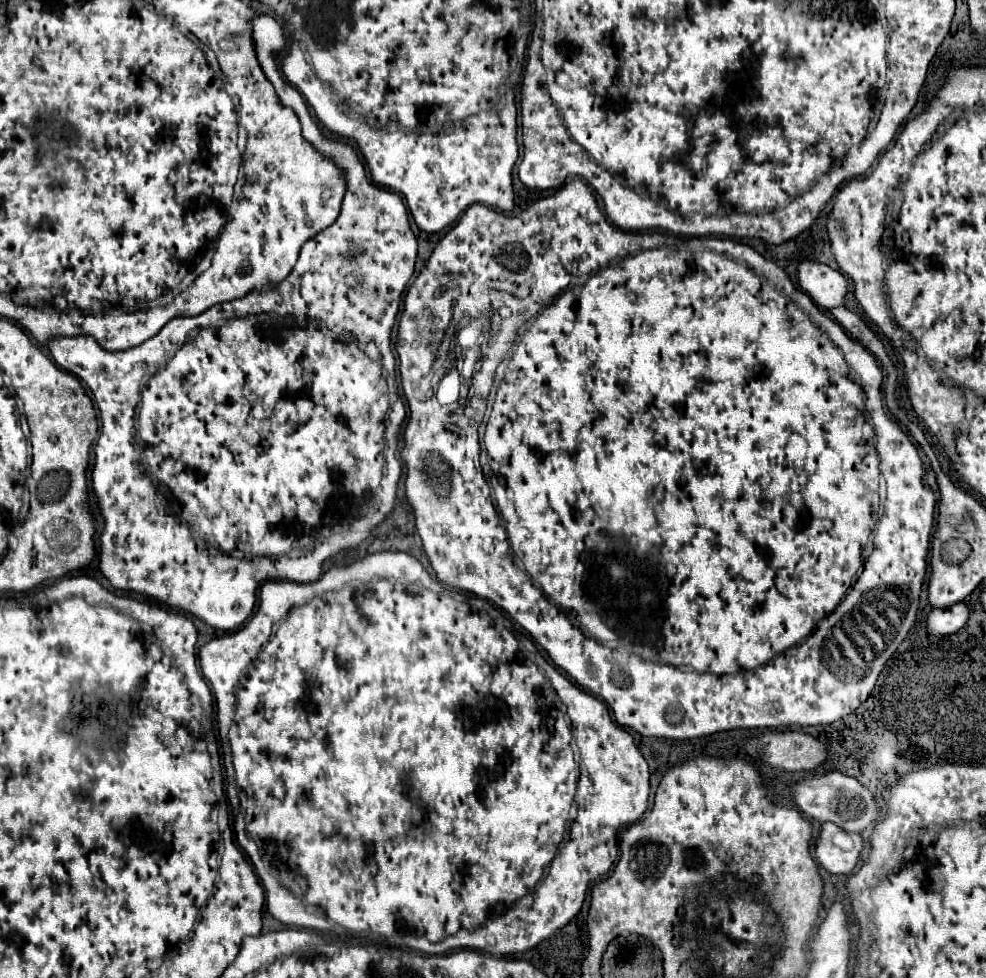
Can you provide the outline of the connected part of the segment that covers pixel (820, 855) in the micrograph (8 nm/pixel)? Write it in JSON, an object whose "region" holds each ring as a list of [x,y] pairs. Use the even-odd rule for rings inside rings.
{"region":[[[831,822],[821,824],[819,836],[815,840],[815,856],[827,872],[847,876],[859,862],[861,852],[863,852],[861,834],[847,832]]]}

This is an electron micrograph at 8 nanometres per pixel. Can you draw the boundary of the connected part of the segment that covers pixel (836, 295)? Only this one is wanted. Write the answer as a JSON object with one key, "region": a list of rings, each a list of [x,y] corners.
{"region":[[[803,260],[797,268],[799,288],[813,298],[815,304],[829,310],[843,306],[843,296],[847,292],[847,280],[841,272],[819,264],[813,260]]]}

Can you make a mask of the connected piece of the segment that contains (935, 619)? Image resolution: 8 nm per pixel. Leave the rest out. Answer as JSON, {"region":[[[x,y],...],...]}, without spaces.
{"region":[[[963,602],[945,610],[931,610],[927,616],[927,632],[931,636],[955,634],[969,618],[969,610]]]}

